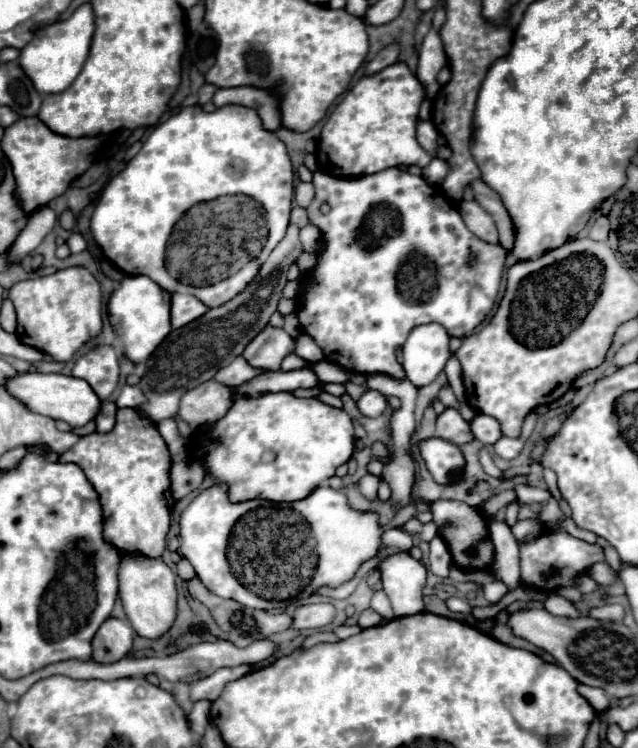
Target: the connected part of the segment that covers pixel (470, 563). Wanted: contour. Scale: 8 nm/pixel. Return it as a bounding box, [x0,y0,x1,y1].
[430,499,496,571]

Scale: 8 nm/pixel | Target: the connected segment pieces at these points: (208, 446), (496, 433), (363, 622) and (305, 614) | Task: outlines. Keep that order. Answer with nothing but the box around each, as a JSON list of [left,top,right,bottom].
[[200,393,354,503],[470,415,502,443],[358,609,382,627],[292,603,334,629]]

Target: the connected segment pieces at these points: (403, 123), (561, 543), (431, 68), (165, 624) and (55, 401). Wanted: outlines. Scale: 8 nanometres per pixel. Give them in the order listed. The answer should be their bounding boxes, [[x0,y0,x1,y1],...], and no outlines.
[[316,63,432,177],[518,523,604,591],[416,5,448,99],[118,553,176,639],[8,373,102,429]]

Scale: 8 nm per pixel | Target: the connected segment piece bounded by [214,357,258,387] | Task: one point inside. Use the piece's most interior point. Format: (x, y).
(238, 372)

